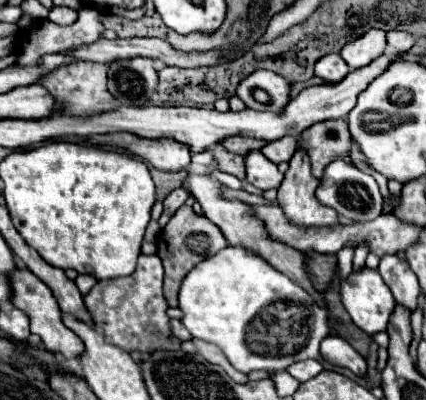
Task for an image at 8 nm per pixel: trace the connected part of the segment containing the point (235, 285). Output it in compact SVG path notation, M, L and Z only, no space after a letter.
M232 245L212 257L206 257L184 277L178 293L178 307L184 313L180 321L190 335L218 345L232 367L242 373L250 373L254 369L284 371L288 365L302 359L320 359L320 341L330 333L326 309L318 307L300 285L272 269L258 255Z

